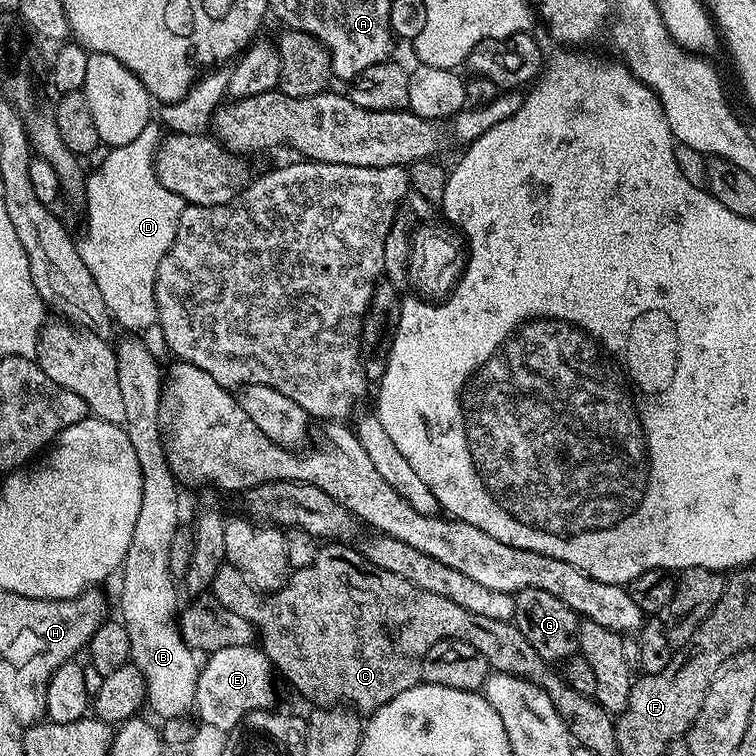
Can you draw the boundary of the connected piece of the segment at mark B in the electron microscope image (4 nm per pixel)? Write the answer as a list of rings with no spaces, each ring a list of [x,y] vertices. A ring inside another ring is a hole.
[[[128,338],[115,345],[116,365],[118,366],[118,387],[122,394],[122,402],[126,406],[126,418],[123,430],[130,438],[130,446],[134,446],[134,455],[138,458],[138,466],[142,470],[142,510],[138,510],[138,522],[134,522],[134,538],[130,538],[130,550],[126,550],[126,558],[122,565],[124,577],[120,580],[120,613],[119,619],[126,626],[126,634],[130,634],[130,660],[142,674],[144,685],[148,691],[147,707],[153,708],[160,718],[183,717],[187,708],[196,700],[196,682],[200,677],[201,665],[197,653],[188,647],[182,638],[178,623],[178,607],[176,608],[176,584],[170,570],[170,542],[174,542],[174,534],[181,527],[180,492],[178,481],[168,466],[168,450],[162,439],[162,368],[156,356],[143,344],[140,338]]]

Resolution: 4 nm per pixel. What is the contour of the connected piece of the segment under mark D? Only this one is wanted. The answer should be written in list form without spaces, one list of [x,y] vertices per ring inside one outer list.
[[[149,122],[142,134],[134,142],[129,142],[121,148],[113,148],[108,152],[109,156],[97,166],[93,172],[89,171],[86,176],[86,183],[82,193],[82,201],[84,200],[84,237],[79,237],[78,247],[80,249],[80,257],[82,262],[86,262],[86,270],[90,270],[90,274],[94,274],[94,282],[98,282],[98,290],[102,290],[104,301],[108,307],[109,313],[117,325],[120,324],[124,328],[129,328],[129,333],[136,334],[139,328],[148,328],[157,323],[156,319],[156,295],[154,294],[154,286],[156,285],[156,271],[158,270],[158,262],[162,262],[162,258],[166,254],[166,250],[170,250],[170,246],[174,242],[174,234],[178,230],[178,218],[182,218],[182,210],[186,207],[184,200],[178,194],[174,194],[170,190],[166,190],[166,186],[162,186],[162,182],[158,182],[158,174],[156,173],[156,148],[160,145],[162,139],[162,128],[159,123]]]

